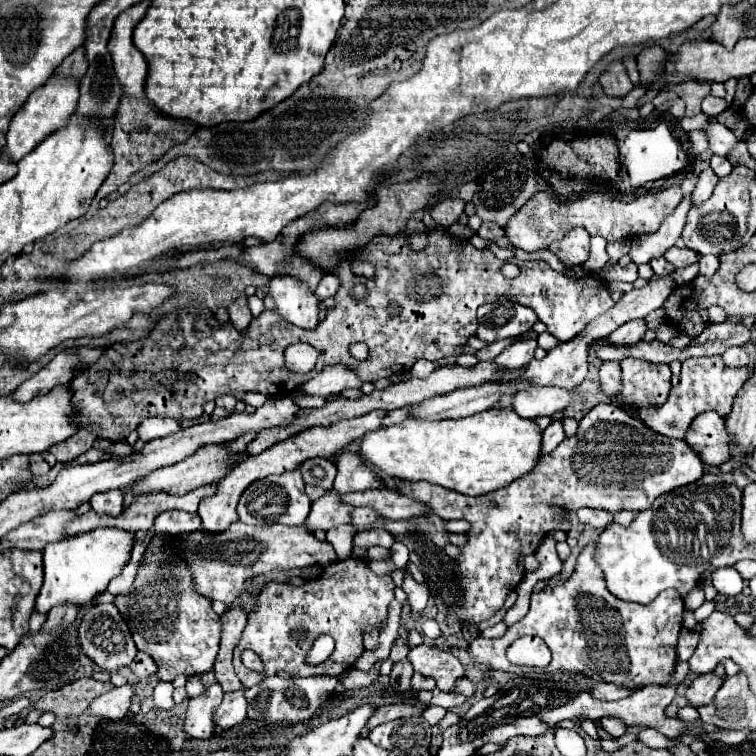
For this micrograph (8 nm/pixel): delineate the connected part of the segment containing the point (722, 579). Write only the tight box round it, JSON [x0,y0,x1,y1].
[713,568,743,596]

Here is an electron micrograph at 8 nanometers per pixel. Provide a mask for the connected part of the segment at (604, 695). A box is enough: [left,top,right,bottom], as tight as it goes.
[589,684,637,700]

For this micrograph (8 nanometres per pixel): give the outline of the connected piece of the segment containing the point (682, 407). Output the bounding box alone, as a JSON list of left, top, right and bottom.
[635,356,749,438]

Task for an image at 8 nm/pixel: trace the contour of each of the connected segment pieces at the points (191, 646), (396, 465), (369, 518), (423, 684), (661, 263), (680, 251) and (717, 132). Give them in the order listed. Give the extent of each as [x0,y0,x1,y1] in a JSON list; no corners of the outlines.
[[115,536,221,682],[359,408,541,496],[351,508,377,528],[411,674,435,690],[649,258,675,276],[665,246,697,268],[703,122,739,156]]

